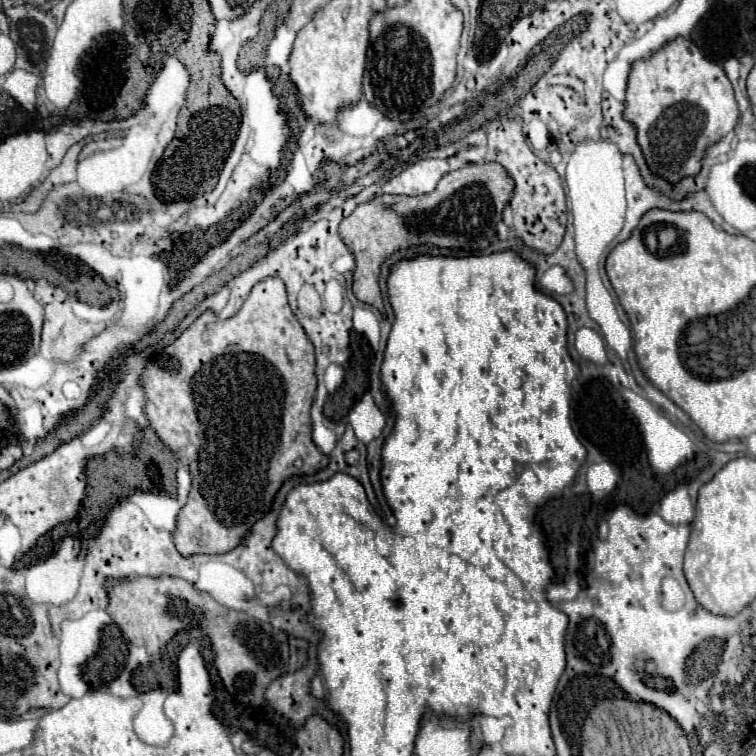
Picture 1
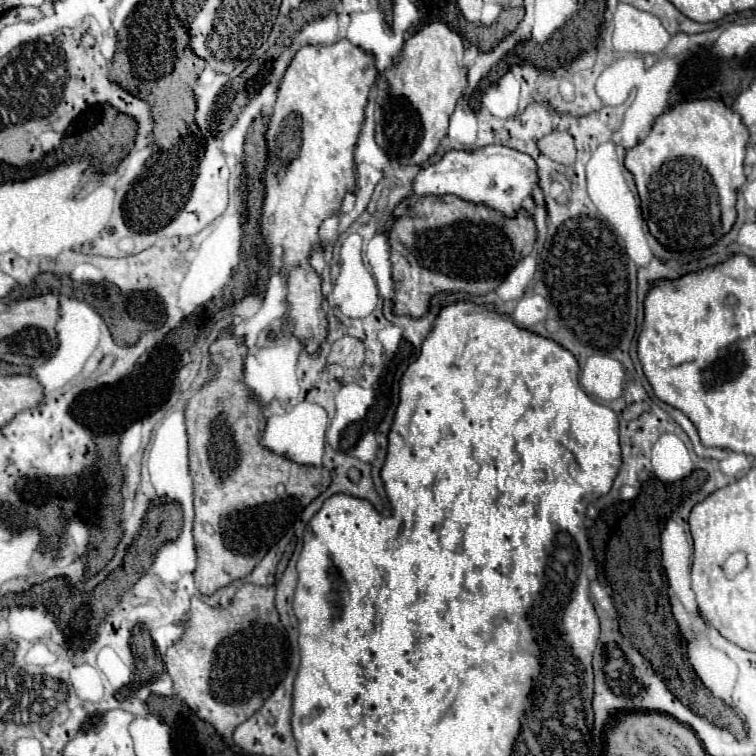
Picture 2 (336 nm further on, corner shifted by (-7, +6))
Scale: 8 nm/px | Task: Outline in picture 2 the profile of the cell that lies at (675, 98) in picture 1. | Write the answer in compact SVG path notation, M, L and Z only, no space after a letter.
M692 99L668 105L650 133L626 151L624 165L632 171L650 233L676 251L712 245L736 221L736 191L744 183L742 161L748 127L720 99Z

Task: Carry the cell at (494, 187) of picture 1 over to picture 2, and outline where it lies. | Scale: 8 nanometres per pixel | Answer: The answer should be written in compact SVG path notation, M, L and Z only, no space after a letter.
M426 195L418 197L416 203L408 205L406 217L394 223L392 231L388 233L388 243L394 279L392 313L420 319L426 315L428 301L434 293L462 291L472 295L484 295L496 289L510 273L510 269L532 251L536 243L536 225L526 209L518 209L514 217L506 217L492 207L470 203L466 199L460 199L458 195Z

